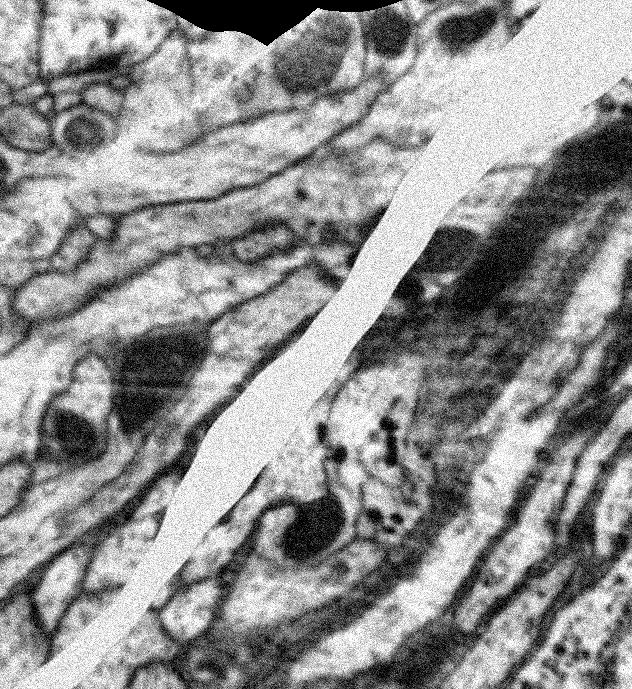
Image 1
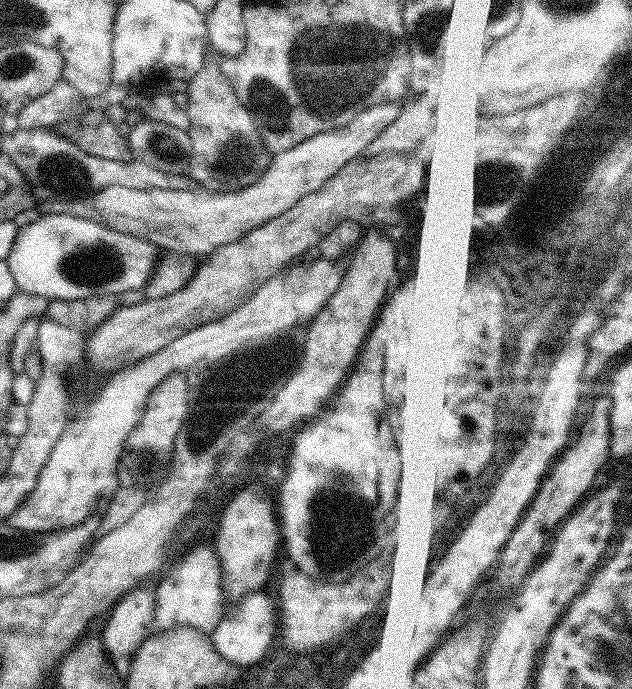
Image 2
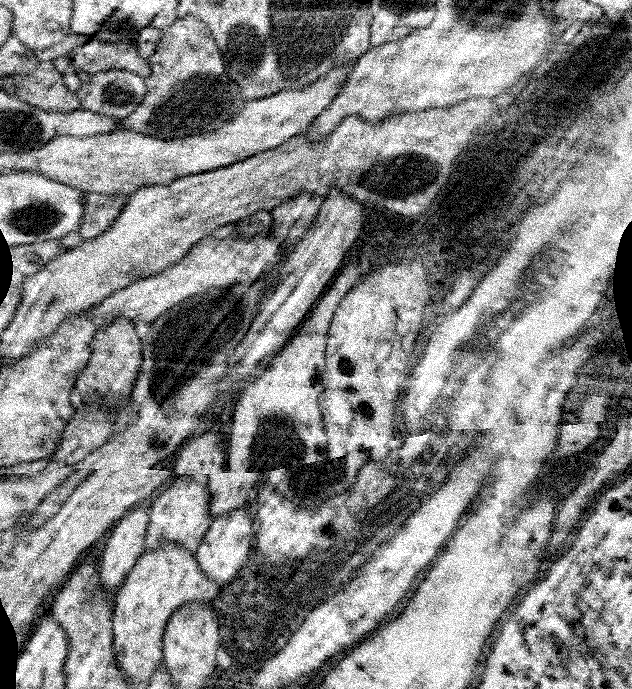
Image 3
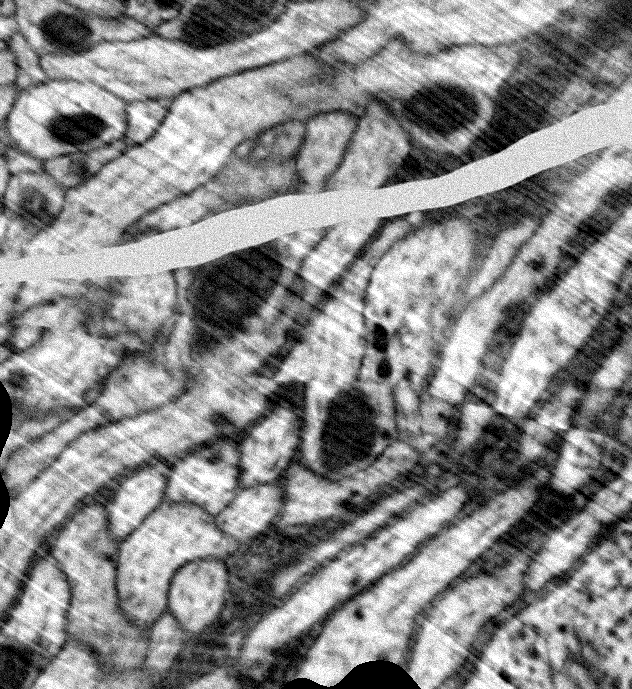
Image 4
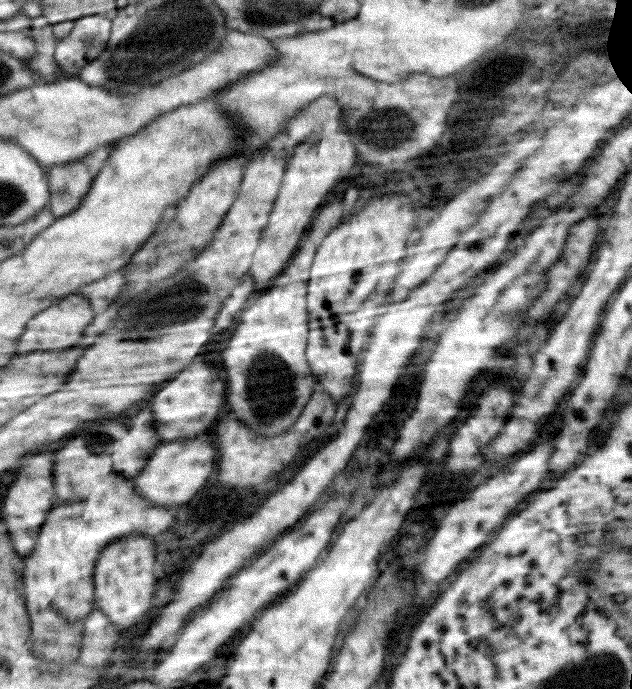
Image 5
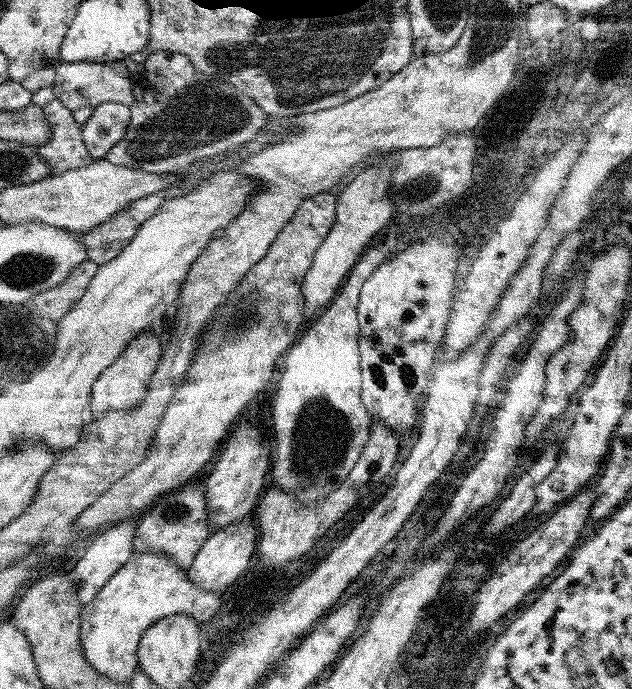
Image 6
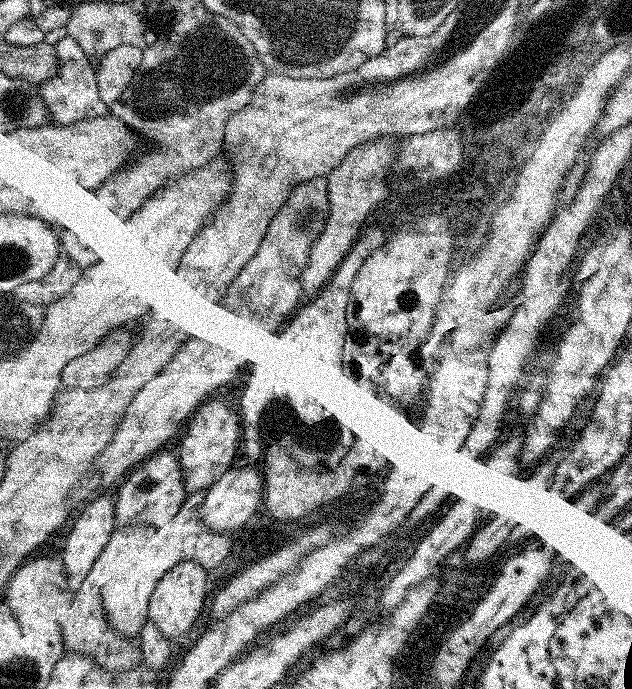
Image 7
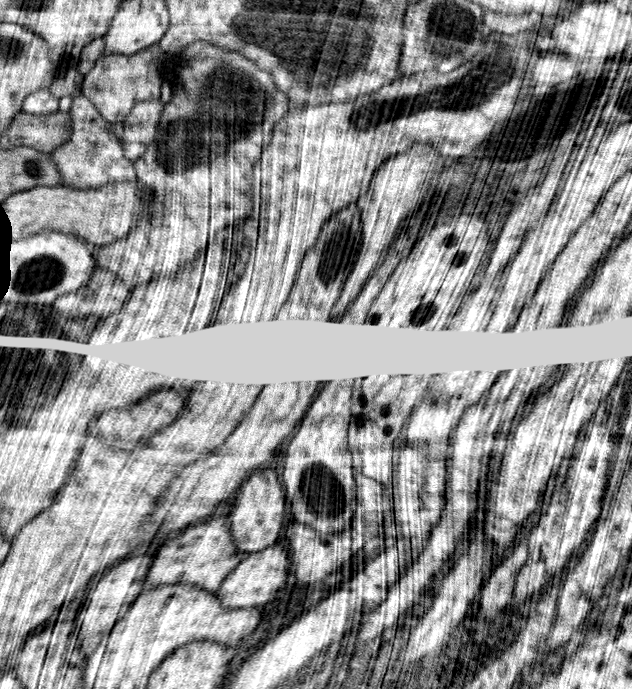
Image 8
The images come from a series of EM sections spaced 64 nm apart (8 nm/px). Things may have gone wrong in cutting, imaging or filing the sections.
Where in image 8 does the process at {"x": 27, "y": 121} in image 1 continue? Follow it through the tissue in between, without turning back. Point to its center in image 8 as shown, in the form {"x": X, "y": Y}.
{"x": 43, "y": 134}

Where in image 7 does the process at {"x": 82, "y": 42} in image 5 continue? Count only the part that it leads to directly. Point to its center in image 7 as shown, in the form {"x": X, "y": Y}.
{"x": 118, "y": 68}

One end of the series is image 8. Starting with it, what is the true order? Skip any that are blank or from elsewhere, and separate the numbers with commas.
8, 7, 6, 5, 4, 3, 2, 1

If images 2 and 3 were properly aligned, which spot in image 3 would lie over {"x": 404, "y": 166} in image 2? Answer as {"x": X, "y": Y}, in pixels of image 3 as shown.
{"x": 367, "y": 131}

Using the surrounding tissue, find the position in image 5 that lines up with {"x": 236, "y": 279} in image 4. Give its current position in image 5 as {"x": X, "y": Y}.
{"x": 161, "y": 307}

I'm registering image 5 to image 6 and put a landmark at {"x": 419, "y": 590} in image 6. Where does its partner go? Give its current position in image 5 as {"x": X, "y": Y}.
{"x": 368, "y": 538}

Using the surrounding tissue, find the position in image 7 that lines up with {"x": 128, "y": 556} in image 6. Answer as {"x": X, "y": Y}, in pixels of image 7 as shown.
{"x": 107, "y": 541}

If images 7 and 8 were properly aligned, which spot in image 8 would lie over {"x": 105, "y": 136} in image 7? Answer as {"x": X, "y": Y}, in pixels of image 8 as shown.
{"x": 133, "y": 193}

